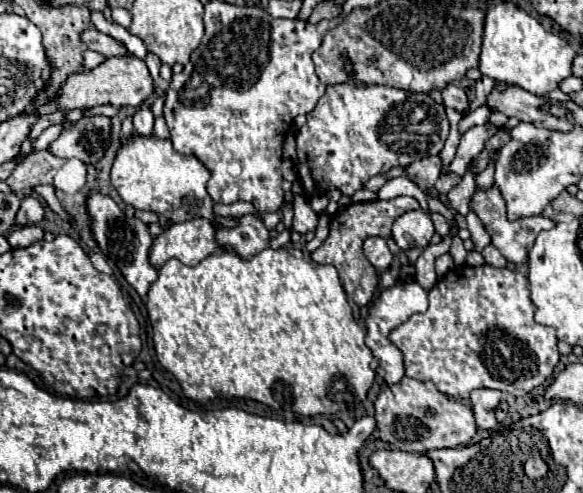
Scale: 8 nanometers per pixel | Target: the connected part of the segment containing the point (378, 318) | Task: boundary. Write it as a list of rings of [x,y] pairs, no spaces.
[[[401,281],[397,285],[393,285],[391,289],[379,289],[377,297],[371,301],[369,305],[369,315],[365,319],[365,327],[367,327],[367,335],[365,335],[365,343],[371,349],[373,355],[379,357],[379,365],[385,369],[387,373],[387,383],[395,385],[399,383],[399,379],[405,375],[405,367],[403,367],[403,353],[397,345],[391,343],[389,333],[405,323],[413,313],[425,313],[427,311],[427,291],[417,283],[417,281]]]

